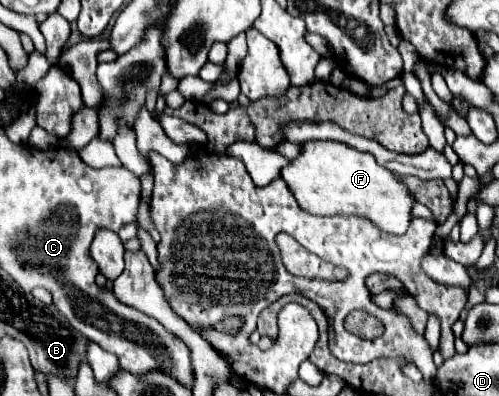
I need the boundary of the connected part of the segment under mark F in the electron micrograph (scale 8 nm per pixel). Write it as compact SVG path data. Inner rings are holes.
M306 141L300 145L300 155L292 159L280 173L298 205L314 215L364 215L382 231L402 235L408 229L414 197L390 173L380 167L370 153L356 151L338 141Z

